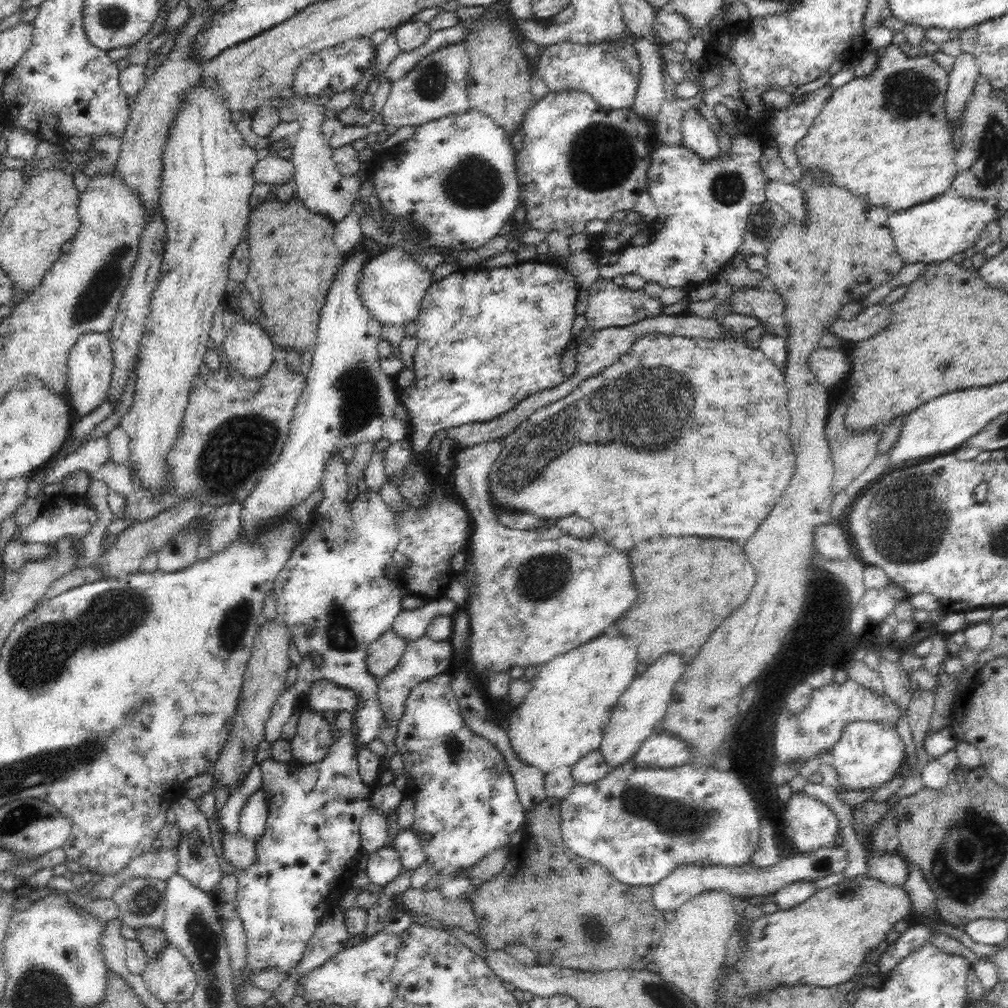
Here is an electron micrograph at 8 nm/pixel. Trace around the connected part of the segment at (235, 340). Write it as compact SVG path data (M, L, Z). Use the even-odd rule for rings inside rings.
M242 321L228 332L222 347L228 355L230 367L246 380L264 376L278 359L273 341L258 323Z

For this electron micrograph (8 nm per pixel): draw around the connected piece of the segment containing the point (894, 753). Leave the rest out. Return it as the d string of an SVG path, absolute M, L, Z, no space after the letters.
M856 721L843 728L840 740L831 748L833 767L845 790L878 788L888 782L906 758L904 743L896 730L886 724Z

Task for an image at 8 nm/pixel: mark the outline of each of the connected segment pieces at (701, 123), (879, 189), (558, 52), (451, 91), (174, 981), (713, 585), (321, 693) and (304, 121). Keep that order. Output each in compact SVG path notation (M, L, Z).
M690 109L681 120L683 145L694 151L704 161L718 158L720 146L716 141L712 123L700 115L698 109Z
M890 43L882 49L879 49L879 59L875 69L862 78L854 78L850 82L835 88L832 91L832 96L828 102L823 106L820 114L812 122L808 133L802 140L796 144L796 157L798 157L798 165L796 172L800 170L828 170L832 174L832 184L850 190L856 196L864 196L870 204L874 206L888 206L888 209L893 212L901 211L907 208L912 208L923 201L936 198L944 194L951 188L955 176L957 175L957 168L955 165L955 154L957 153L952 141L953 132L948 124L948 117L946 117L946 90L948 90L948 71L944 67L936 64L932 57L928 56L909 56L902 51L898 45Z
M628 33L623 41L612 39L584 44L560 41L547 46L539 54L536 70L549 91L584 91L605 109L630 109L641 72L640 57L634 47L636 39L634 33Z
M454 42L428 54L410 72L391 83L391 91L381 111L384 124L398 128L418 128L445 116L466 112L469 109L466 80L468 70L470 53L464 43Z
M170 943L149 960L141 976L150 994L163 1003L186 1002L198 988L192 963Z
M658 535L650 540L636 543L636 546L629 550L632 575L638 588L638 600L615 622L613 631L625 637L636 636L640 640L638 642L640 662L652 666L660 656L668 652L678 652L686 664L690 664L702 644L716 630L716 626L720 626L724 618L728 618L738 606L742 606L750 598L750 591L757 578L742 550L744 544L738 544L738 542L714 537L664 538Z
M320 678L320 680L316 680L312 686L310 686L310 690L306 692L306 702L308 702L309 707L314 711L318 711L320 713L326 712L328 710L332 712L354 712L358 706L360 706L360 697L358 697L358 693L352 689L347 689L333 682Z
M293 92L291 100L292 110L295 110L296 118L300 125L300 131L292 137L291 161L296 167L294 181L297 184L296 193L304 201L306 208L314 213L329 217L334 223L344 220L353 209L353 204L360 190L360 176L344 178L332 160L333 150L322 133L322 126L326 117L324 110L332 95L316 95L306 97Z

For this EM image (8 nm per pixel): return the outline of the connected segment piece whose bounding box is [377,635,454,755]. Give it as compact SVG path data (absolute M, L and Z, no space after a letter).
M424 635L418 640L408 642L396 668L378 682L378 699L380 699L384 720L382 720L382 728L380 728L380 734L377 738L384 742L386 753L390 755L396 753L395 738L397 737L399 720L411 688L419 682L424 682L433 676L446 672L452 666L453 658L454 649L450 641L436 641Z

